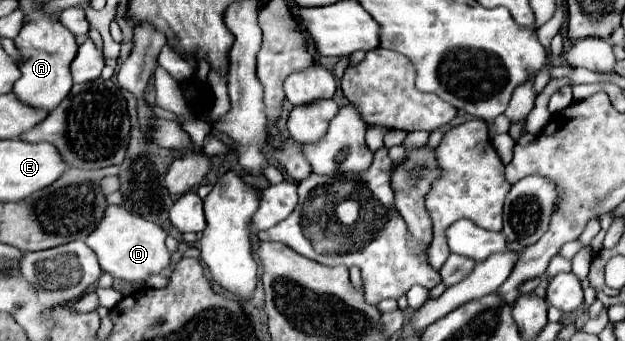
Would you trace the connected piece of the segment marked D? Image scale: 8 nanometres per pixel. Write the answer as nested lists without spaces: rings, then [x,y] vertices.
[[[107,205],[103,219],[85,243],[93,249],[105,273],[125,281],[145,281],[169,265],[171,253],[165,247],[165,237],[167,233],[159,225],[145,221],[139,215],[131,215],[121,205]]]

